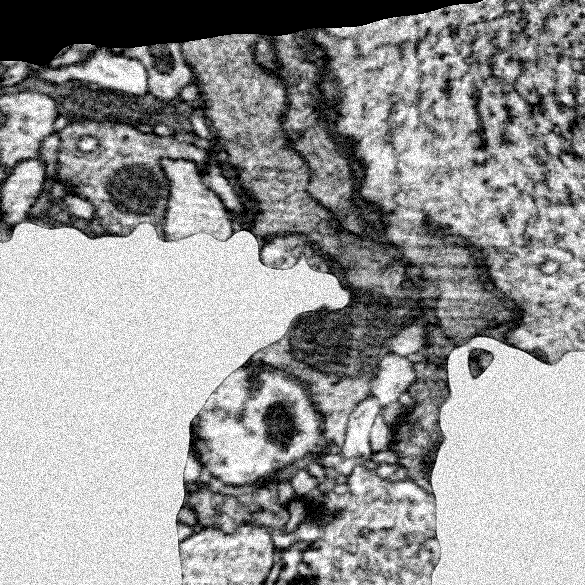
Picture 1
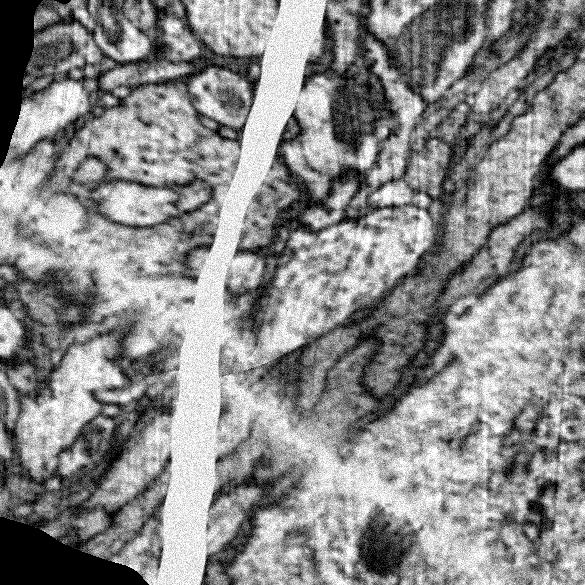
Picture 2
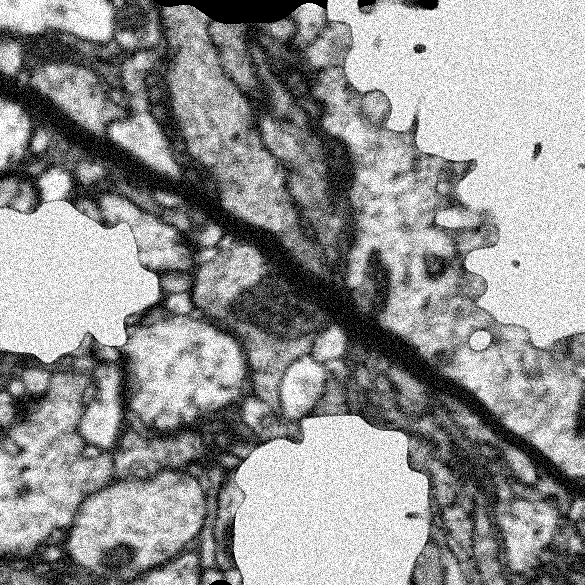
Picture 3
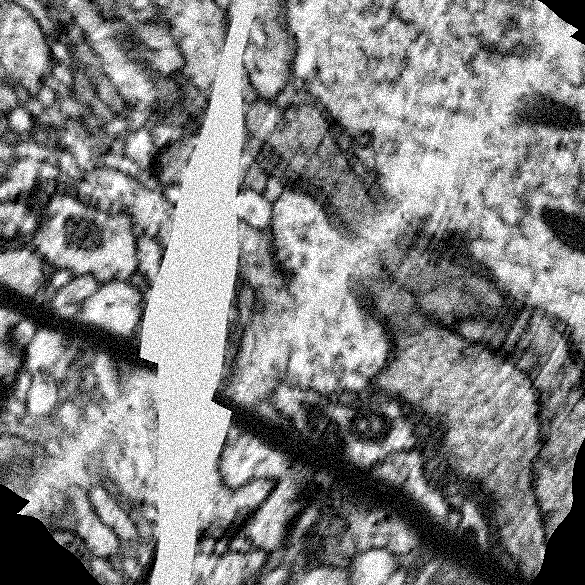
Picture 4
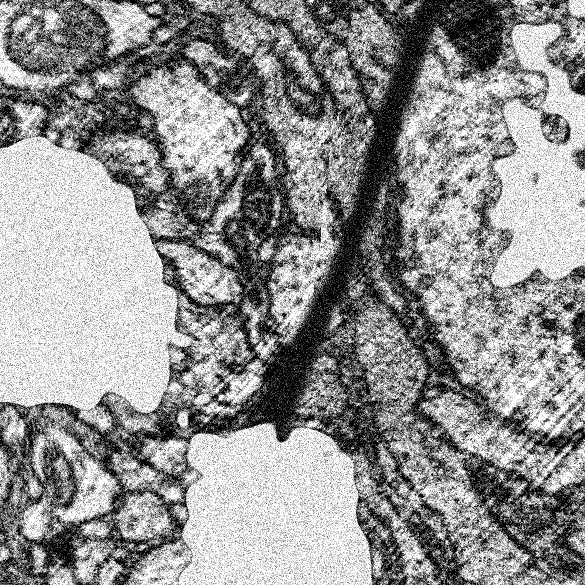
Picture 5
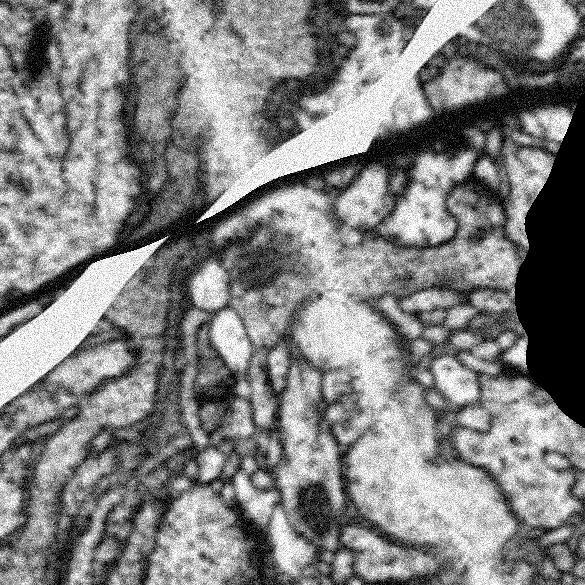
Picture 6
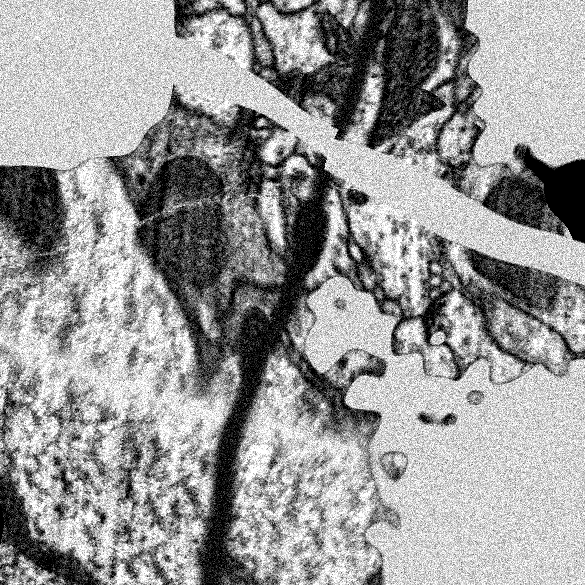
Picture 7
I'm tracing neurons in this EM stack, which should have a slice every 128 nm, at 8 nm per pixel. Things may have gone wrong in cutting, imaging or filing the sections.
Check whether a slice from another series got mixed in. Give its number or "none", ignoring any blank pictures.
7

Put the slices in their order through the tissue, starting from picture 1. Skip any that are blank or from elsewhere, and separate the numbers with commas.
1, 3, 6, 4, 5, 2

